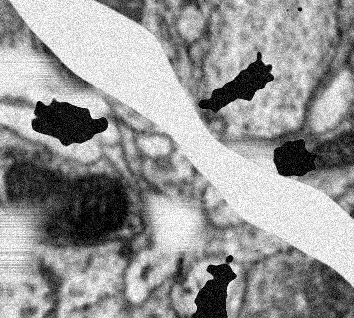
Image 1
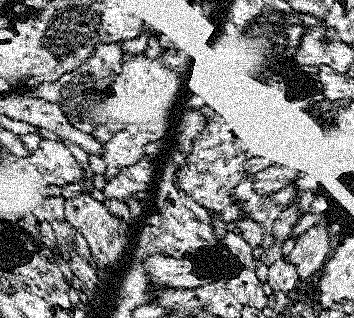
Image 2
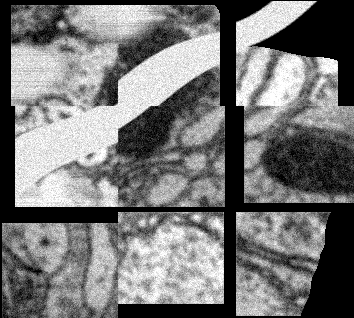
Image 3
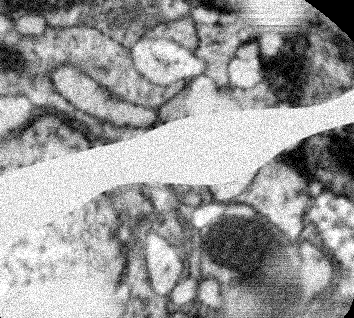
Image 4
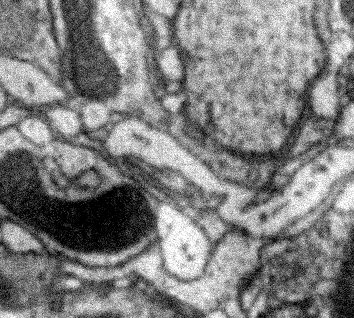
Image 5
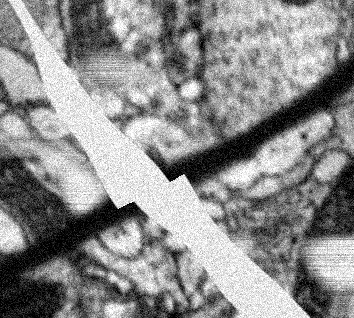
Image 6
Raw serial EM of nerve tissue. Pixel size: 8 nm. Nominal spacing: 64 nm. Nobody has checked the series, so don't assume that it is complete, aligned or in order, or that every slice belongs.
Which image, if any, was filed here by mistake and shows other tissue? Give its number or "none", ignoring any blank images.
2

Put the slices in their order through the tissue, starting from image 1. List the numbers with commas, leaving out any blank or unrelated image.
1, 3, 4, 6, 5

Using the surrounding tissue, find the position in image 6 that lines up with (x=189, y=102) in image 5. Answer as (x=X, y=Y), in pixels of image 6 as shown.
(x=208, y=87)

